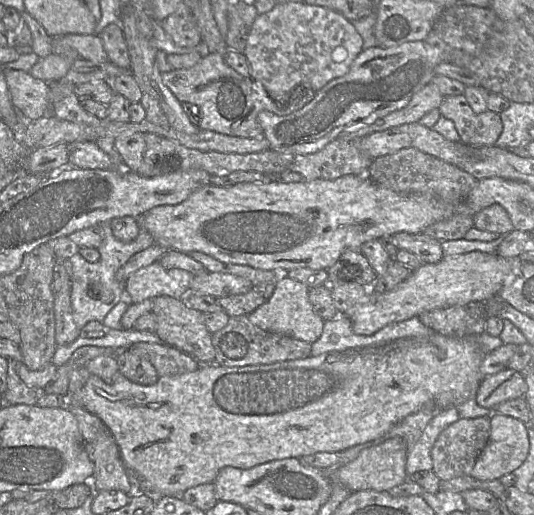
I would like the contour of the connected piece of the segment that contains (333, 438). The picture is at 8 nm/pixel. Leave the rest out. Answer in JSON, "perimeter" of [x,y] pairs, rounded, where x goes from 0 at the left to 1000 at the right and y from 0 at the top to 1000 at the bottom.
{"perimeter":[[[809,645],[796,652],[777,652],[777,654],[745,658],[717,672],[663,676],[663,678],[650,678],[644,682],[614,683],[614,685],[597,689],[594,693],[579,691],[571,697],[528,701],[528,703],[519,703],[519,705],[511,705],[504,709],[470,709],[470,711],[459,711],[459,713],[418,713],[418,711],[410,711],[404,705],[380,707],[373,713],[373,717],[369,717],[363,722],[346,724],[346,726],[330,728],[330,730],[298,732],[296,740],[287,748],[264,748],[258,744],[251,744],[225,724],[215,732],[213,740],[208,746],[204,746],[193,740],[187,732],[170,726],[161,746],[155,750],[155,753],[148,761],[144,761],[137,771],[127,771],[127,784],[131,783],[131,784],[144,784],[154,788],[165,800],[180,806],[185,814],[189,814],[189,817],[197,823],[197,827],[206,835],[206,839],[210,841],[217,856],[217,862],[221,864],[221,870],[227,880],[227,889],[234,907],[240,911],[243,918],[251,920],[270,940],[270,955],[251,955],[251,957],[285,959],[290,965],[339,963],[350,950],[358,946],[365,946],[384,938],[399,938],[410,915],[416,909],[425,905],[459,913],[459,911],[468,911],[481,903],[494,901],[513,893],[539,891],[539,889],[560,891],[562,887],[584,883],[597,878],[642,878],[667,864],[685,860],[689,856],[697,856],[710,850],[712,847],[727,839],[736,827],[751,819],[757,812],[760,812],[762,808],[773,802],[783,800],[785,796],[815,796],[815,802],[818,804],[845,790],[856,792],[860,786],[867,784],[875,777],[888,773],[903,738],[908,734],[904,732],[899,720],[899,711],[906,697],[908,687],[910,685],[906,685],[899,678],[895,668],[890,664],[888,656],[839,654],[839,652],[826,650],[818,645]]]}

